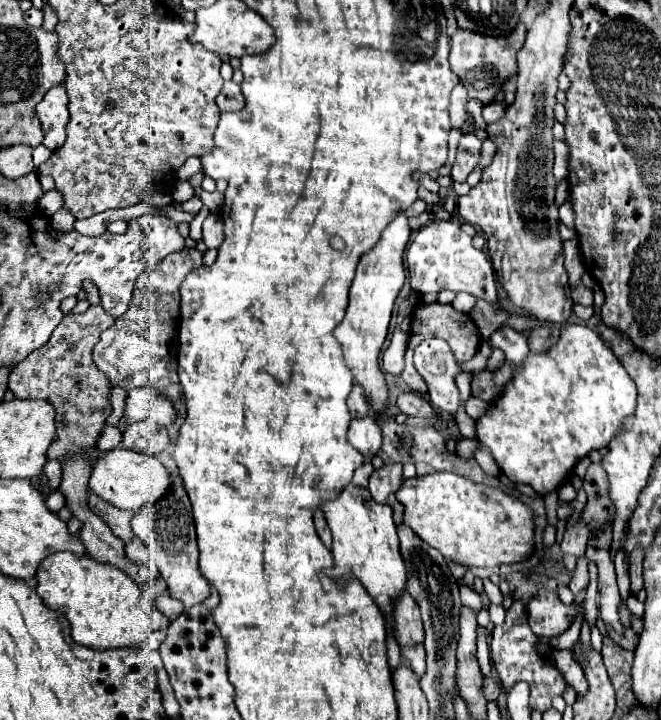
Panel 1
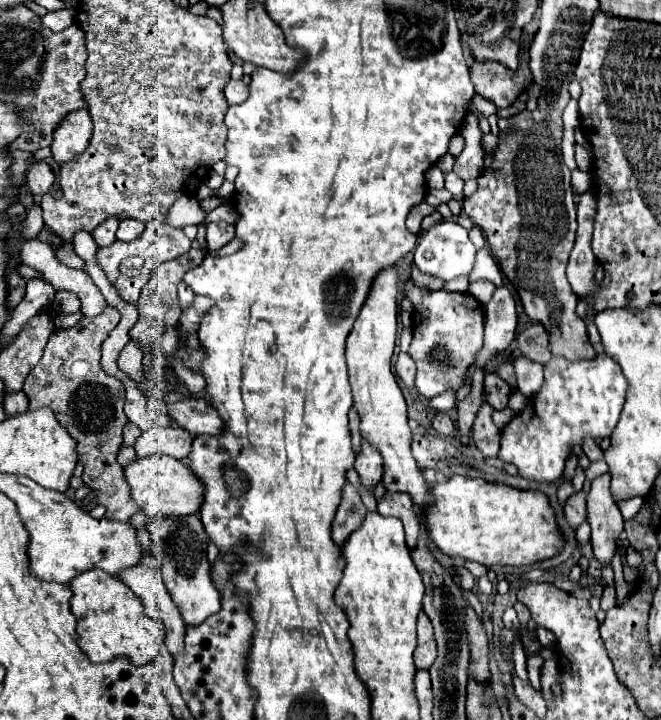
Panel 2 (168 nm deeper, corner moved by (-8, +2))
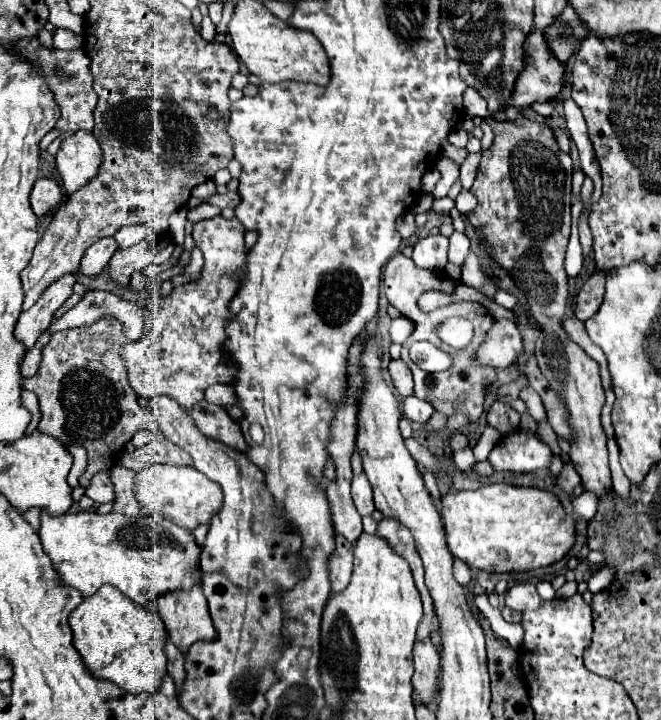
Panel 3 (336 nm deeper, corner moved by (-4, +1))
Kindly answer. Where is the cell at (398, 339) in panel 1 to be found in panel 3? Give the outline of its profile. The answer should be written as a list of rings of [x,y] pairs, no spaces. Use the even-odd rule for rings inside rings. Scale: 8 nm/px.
[[[390,360],[390,376],[392,376],[392,382],[398,390],[400,396],[410,396],[412,390],[414,390],[414,382],[412,382],[412,372],[410,368],[406,366],[404,360]]]

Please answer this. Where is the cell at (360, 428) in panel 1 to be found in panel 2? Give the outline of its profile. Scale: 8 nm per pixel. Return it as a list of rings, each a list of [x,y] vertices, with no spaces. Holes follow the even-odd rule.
[[[362,441],[362,451],[356,457],[354,467],[356,467],[358,477],[360,477],[360,487],[374,491],[374,487],[382,479],[382,457],[368,441]]]

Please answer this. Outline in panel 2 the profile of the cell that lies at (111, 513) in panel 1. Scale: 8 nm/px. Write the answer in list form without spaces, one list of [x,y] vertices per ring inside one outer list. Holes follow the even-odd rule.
[[[106,307],[102,315],[84,317],[70,329],[54,331],[40,363],[30,371],[22,391],[30,399],[30,409],[48,407],[54,411],[58,423],[66,427],[70,437],[76,439],[80,463],[84,465],[82,481],[96,491],[98,503],[106,507],[106,517],[114,521],[128,521],[138,509],[132,501],[128,483],[124,481],[122,467],[116,461],[122,447],[122,429],[128,423],[124,413],[124,385],[106,375],[100,367],[102,343],[110,331],[118,325],[120,313],[114,307]]]

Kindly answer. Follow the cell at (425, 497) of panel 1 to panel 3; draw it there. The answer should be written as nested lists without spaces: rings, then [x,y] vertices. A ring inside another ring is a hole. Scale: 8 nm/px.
[[[482,484],[476,490],[462,490],[446,494],[440,502],[440,516],[446,532],[446,544],[454,558],[460,558],[470,568],[488,572],[524,572],[540,566],[550,566],[572,548],[574,522],[552,492],[540,488],[520,488],[510,484]]]

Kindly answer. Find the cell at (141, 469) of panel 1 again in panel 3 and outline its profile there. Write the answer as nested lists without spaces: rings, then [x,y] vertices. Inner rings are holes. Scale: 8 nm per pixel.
[[[152,464],[136,474],[136,500],[142,504],[144,514],[160,514],[162,518],[182,526],[196,528],[198,524],[208,524],[216,510],[222,506],[222,490],[220,484],[204,478],[204,474],[196,472],[192,466],[170,466],[170,464]]]

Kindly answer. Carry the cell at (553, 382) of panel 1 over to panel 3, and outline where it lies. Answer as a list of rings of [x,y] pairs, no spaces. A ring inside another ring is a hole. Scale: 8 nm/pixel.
[[[518,430],[496,444],[488,460],[500,472],[534,472],[548,468],[552,456],[552,450],[536,434]]]

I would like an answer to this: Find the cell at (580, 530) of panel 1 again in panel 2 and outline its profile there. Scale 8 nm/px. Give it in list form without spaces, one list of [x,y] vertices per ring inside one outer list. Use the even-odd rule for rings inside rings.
[[[580,493],[582,499],[574,499],[578,495],[572,495],[566,503],[564,503],[564,513],[566,513],[566,519],[570,521],[572,527],[578,527],[582,521],[586,521],[586,501],[584,501],[584,493]]]

